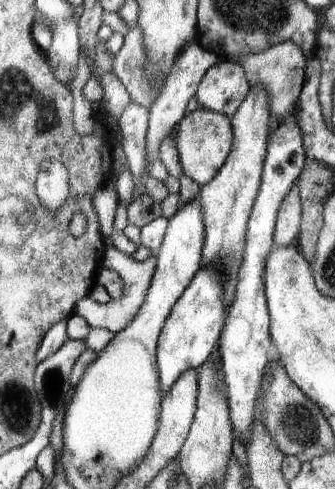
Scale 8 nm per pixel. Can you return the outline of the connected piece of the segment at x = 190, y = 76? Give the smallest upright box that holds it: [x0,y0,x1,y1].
[147,43,220,162]

